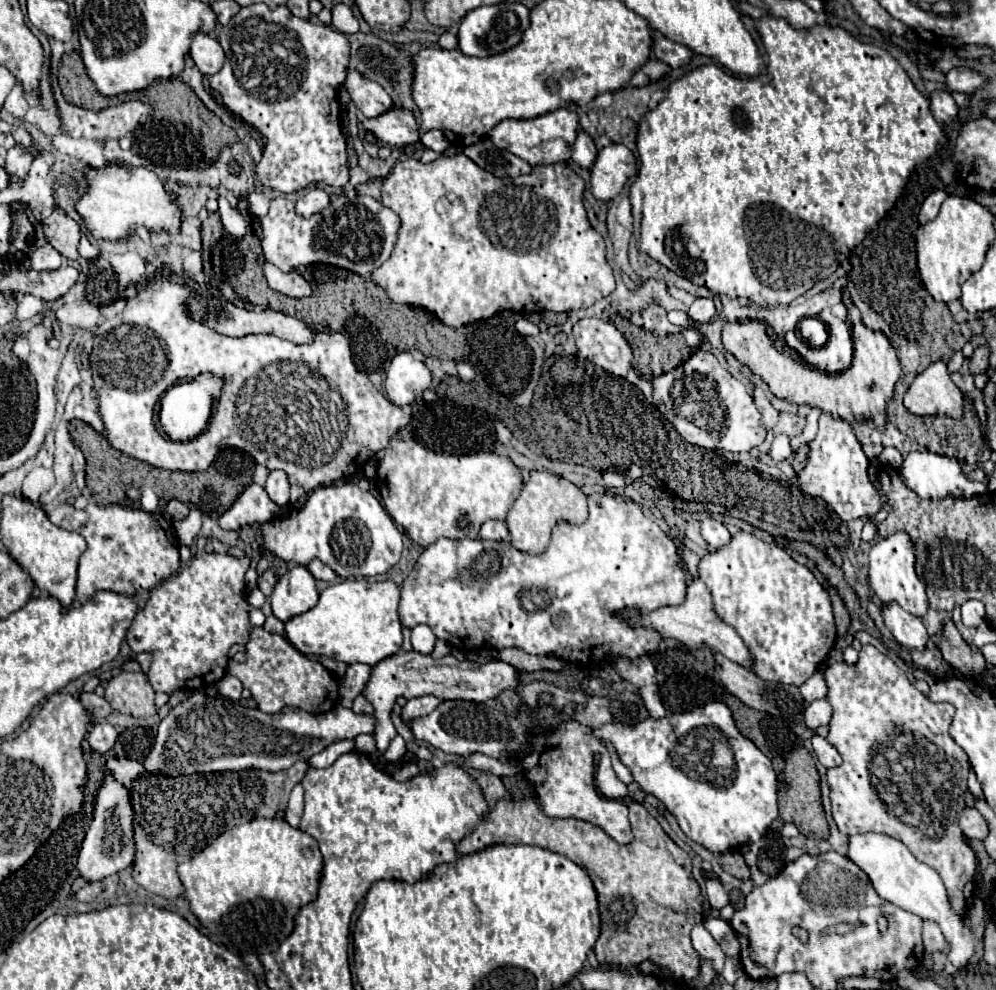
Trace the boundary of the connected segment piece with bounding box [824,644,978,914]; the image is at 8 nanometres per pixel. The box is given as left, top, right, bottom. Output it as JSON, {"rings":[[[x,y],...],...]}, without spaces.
{"rings":[[[870,644],[860,648],[856,664],[842,660],[826,666],[824,680],[828,686],[826,700],[834,710],[826,740],[840,752],[844,760],[840,766],[828,770],[832,816],[838,830],[848,836],[878,832],[900,840],[918,860],[930,864],[942,876],[954,910],[964,914],[974,890],[978,864],[958,826],[958,778],[964,778],[970,762],[966,752],[952,740],[948,732],[954,706],[946,702],[930,702],[920,690],[914,688],[914,684],[910,684],[906,674],[886,654]]]}

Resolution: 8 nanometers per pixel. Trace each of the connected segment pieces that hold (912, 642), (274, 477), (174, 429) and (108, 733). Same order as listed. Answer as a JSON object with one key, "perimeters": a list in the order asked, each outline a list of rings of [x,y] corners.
{"perimeters":[[[[886,604],[882,608],[882,616],[898,644],[914,650],[926,650],[928,632],[918,616],[898,608],[898,604]]],[[[272,470],[268,480],[266,480],[266,492],[268,496],[278,504],[278,506],[286,506],[288,498],[290,498],[290,482],[284,470]]],[[[198,374],[192,380],[186,382],[178,382],[174,386],[170,386],[164,396],[160,398],[160,406],[158,406],[158,426],[162,432],[166,432],[166,436],[174,442],[186,442],[186,440],[194,440],[196,436],[200,436],[210,418],[212,418],[212,406],[214,400],[220,398],[222,386],[226,384],[226,378],[216,376],[216,374]]],[[[102,720],[102,722],[96,722],[96,724],[90,728],[88,736],[86,736],[90,748],[96,750],[96,752],[100,752],[100,754],[108,752],[108,750],[114,746],[116,738],[118,738],[118,732],[114,730],[112,724],[108,724],[108,722],[104,722],[104,720]]]]}

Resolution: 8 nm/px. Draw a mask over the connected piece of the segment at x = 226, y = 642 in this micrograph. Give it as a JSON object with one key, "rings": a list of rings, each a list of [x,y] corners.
{"rings":[[[212,552],[212,554],[202,554],[202,556],[196,556],[196,558],[194,558],[186,568],[182,568],[176,576],[166,578],[156,590],[150,592],[150,596],[148,596],[148,600],[146,600],[146,606],[134,616],[134,620],[132,620],[132,624],[130,624],[128,634],[126,634],[126,640],[128,640],[130,648],[132,648],[132,652],[136,652],[136,654],[140,654],[140,652],[152,652],[154,660],[152,660],[152,666],[150,666],[150,672],[148,672],[148,680],[150,680],[150,684],[152,684],[152,688],[154,688],[156,692],[168,692],[168,694],[170,694],[172,690],[178,690],[178,688],[194,690],[194,688],[200,688],[200,684],[218,682],[218,680],[226,674],[228,650],[230,650],[230,646],[234,646],[234,644],[246,644],[246,640],[250,638],[250,630],[252,630],[252,624],[250,624],[250,620],[248,620],[248,610],[250,610],[250,606],[248,606],[246,600],[244,600],[244,586],[246,586],[244,574],[246,574],[248,568],[250,568],[250,558],[248,558],[248,556],[244,556],[244,558],[240,560],[240,558],[222,556],[222,554],[216,554],[216,552]]]}

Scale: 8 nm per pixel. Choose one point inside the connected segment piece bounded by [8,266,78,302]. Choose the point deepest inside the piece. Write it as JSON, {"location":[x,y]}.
{"location":[47,285]}

